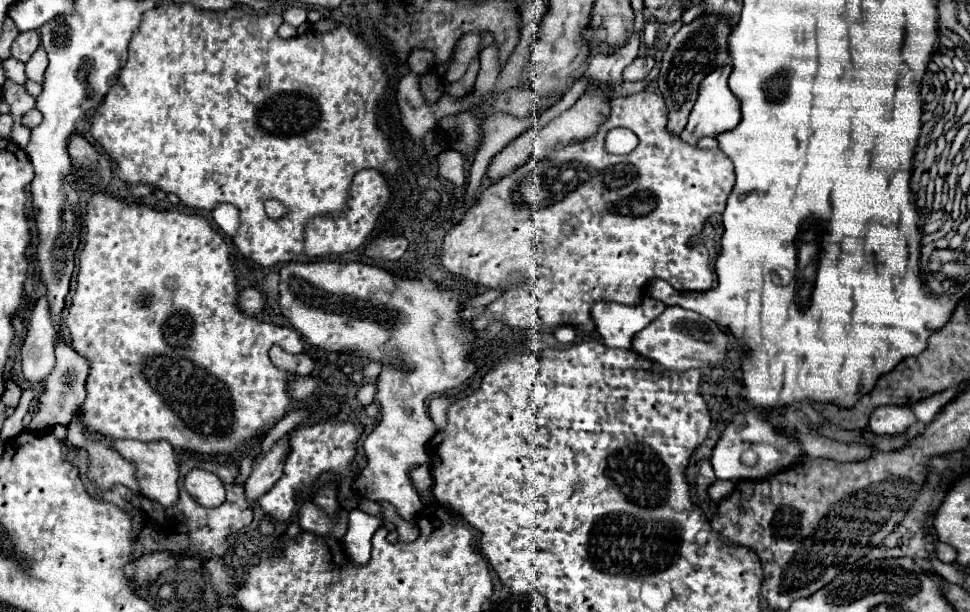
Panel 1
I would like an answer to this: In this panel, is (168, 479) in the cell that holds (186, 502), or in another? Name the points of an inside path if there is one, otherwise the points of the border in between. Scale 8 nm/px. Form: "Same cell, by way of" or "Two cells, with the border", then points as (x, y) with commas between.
Two cells, with the border (141, 495), (144, 495), (148, 500), (153, 500), (164, 508), (174, 507), (180, 499), (180, 462)

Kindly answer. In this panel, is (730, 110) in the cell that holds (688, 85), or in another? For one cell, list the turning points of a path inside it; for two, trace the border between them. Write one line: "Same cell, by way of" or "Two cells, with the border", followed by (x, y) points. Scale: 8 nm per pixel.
Two cells, with the border (678, 135), (684, 131), (688, 123), (688, 118), (696, 103), (702, 80), (709, 73), (714, 72), (716, 68), (727, 66), (730, 63)

